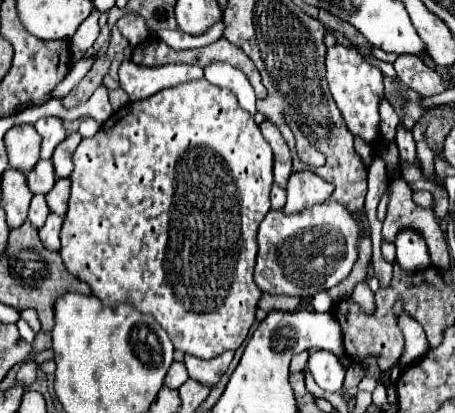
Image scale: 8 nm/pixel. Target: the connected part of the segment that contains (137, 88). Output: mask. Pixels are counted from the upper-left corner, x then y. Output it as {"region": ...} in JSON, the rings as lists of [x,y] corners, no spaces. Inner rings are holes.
{"region":[[[123,61],[119,67],[121,89],[129,95],[131,101],[141,101],[163,89],[197,79],[203,79],[203,69],[199,65],[141,67],[133,61]]]}

